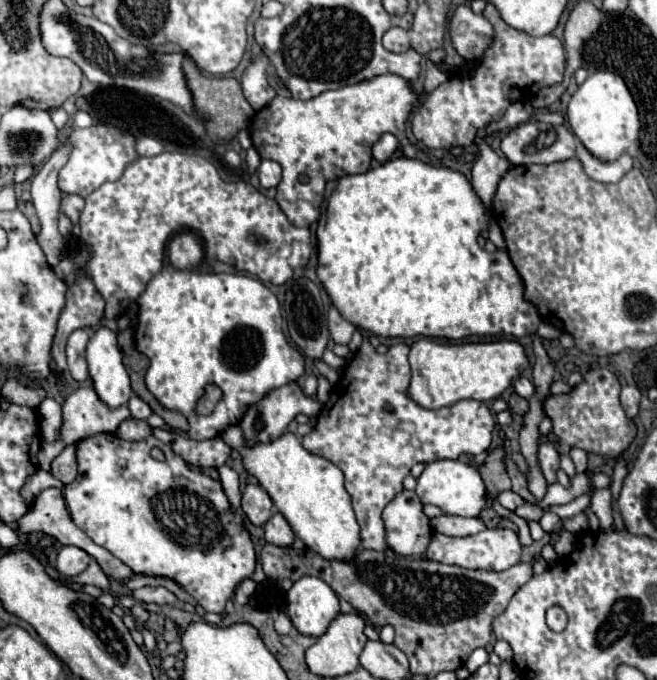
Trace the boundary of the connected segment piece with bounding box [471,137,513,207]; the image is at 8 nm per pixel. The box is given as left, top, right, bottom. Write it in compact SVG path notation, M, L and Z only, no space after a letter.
M477 137L475 143L479 143L481 153L479 153L479 159L475 161L475 167L471 171L471 183L473 183L473 189L479 195L479 199L487 207L491 207L491 199L495 195L497 183L501 181L503 173L507 173L507 169L511 169L513 165L505 157L497 155L489 145L485 145L483 139Z

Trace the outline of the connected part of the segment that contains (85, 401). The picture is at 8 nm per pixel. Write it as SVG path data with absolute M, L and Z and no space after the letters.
M81 387L77 389L75 393L67 395L65 403L63 403L63 423L59 427L59 437L57 441L53 443L43 443L41 449L39 449L39 467L49 471L49 465L51 461L67 447L67 445L73 445L77 443L79 439L85 439L89 435L95 435L95 433L115 433L115 429L125 421L125 419L131 419L131 411L127 409L127 405L121 405L117 409L111 409L109 405L103 405L103 401L99 401L95 389L89 389L89 387Z

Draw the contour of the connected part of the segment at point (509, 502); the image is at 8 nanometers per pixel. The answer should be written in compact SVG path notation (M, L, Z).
M503 491L503 493L497 497L497 501L499 501L503 507L507 507L507 509L517 509L517 507L525 505L525 499L519 497L519 495L513 493L513 491Z

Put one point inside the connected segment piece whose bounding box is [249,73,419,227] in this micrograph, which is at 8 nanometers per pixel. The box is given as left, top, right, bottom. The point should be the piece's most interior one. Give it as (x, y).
(329, 136)

